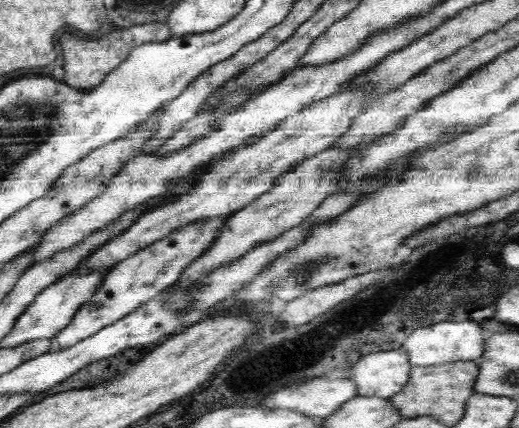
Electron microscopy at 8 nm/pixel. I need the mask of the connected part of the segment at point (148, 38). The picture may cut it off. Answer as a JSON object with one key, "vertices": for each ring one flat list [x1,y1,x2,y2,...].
{"vertices":[[167,23,158,24,134,24,134,26,124,27,120,30,113,30,103,35,100,40,82,40,72,34,62,34,60,44,64,50,64,70,66,74,64,82,78,89,98,86,108,75,110,75,121,62,129,55,135,46,143,45,147,42,160,42,172,37,170,27]]}

